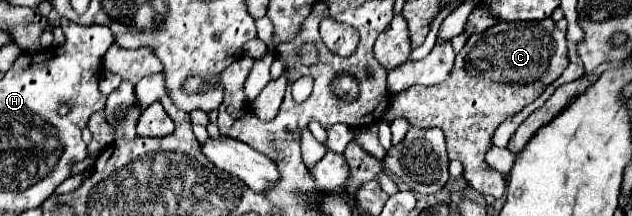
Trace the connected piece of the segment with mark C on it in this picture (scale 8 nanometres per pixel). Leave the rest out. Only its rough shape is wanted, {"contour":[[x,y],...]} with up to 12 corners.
{"contour":[[552,18],[468,38],[446,82],[396,94],[382,122],[440,128],[482,194],[492,132],[562,74]]}

